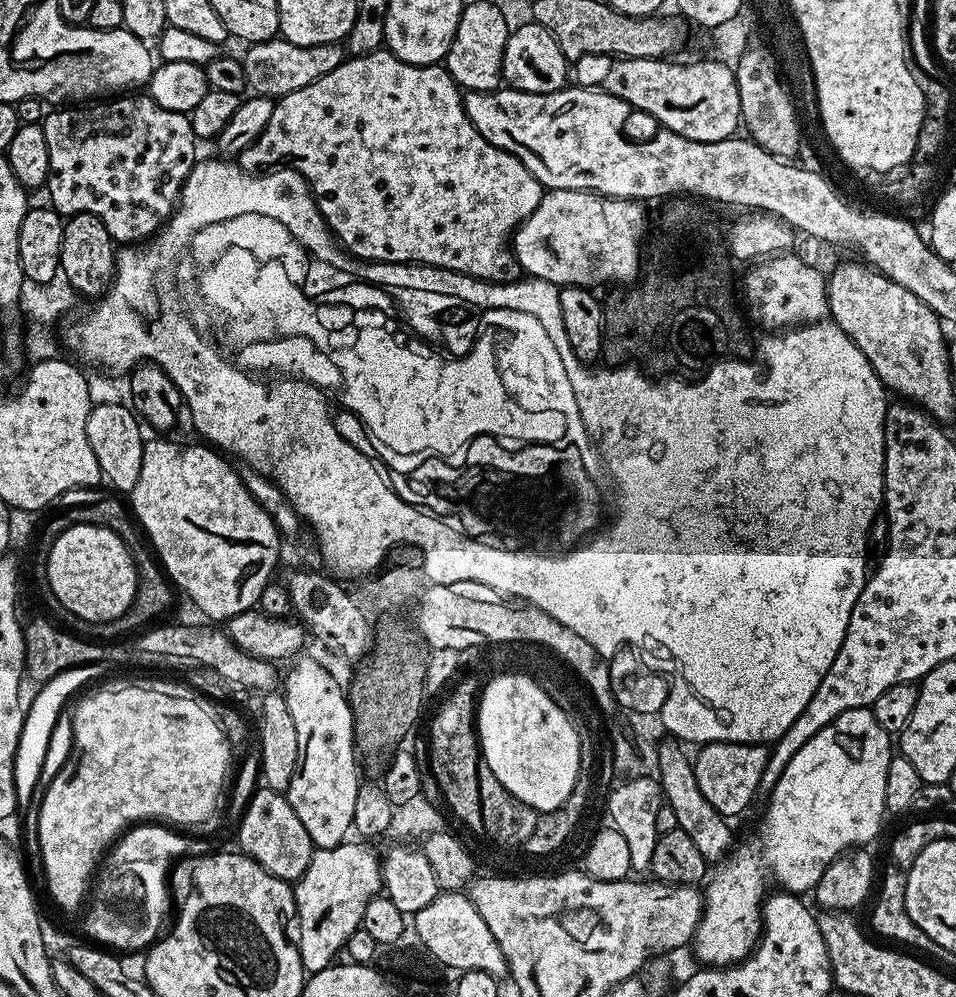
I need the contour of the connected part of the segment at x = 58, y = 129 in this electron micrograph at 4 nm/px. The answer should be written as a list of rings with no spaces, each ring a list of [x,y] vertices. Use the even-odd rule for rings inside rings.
[[[120,94],[107,102],[96,102],[91,106],[64,106],[59,110],[52,111],[49,111],[42,121],[42,127],[46,134],[46,150],[50,150],[50,170],[48,171],[46,193],[48,192],[49,198],[52,199],[49,200],[51,207],[65,218],[77,216],[83,212],[94,214],[94,218],[98,218],[104,223],[106,230],[112,235],[113,241],[117,245],[139,245],[141,242],[155,237],[156,233],[168,223],[169,216],[175,212],[176,205],[180,202],[182,186],[198,159],[198,153],[196,153],[198,141],[192,129],[191,119],[183,112],[166,110],[162,106],[158,106],[158,102],[154,102],[147,94]]]

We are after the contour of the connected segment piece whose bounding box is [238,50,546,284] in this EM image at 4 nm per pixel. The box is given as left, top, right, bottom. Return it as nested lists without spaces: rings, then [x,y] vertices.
[[[387,50],[374,51],[364,56],[353,56],[345,59],[344,63],[338,66],[338,70],[330,70],[330,74],[318,78],[318,82],[310,82],[310,86],[302,86],[302,90],[294,90],[290,94],[279,97],[274,106],[274,114],[270,114],[270,122],[266,122],[266,130],[262,130],[262,134],[250,147],[246,150],[242,150],[242,154],[238,158],[238,163],[245,172],[253,174],[259,173],[261,170],[276,170],[281,166],[287,166],[291,168],[293,172],[297,172],[299,176],[304,177],[304,179],[308,181],[309,189],[316,204],[320,207],[324,221],[328,224],[328,231],[332,233],[340,247],[343,248],[349,256],[356,257],[357,260],[366,260],[378,264],[429,264],[435,268],[445,268],[446,270],[461,272],[463,276],[473,276],[479,280],[489,280],[491,284],[511,284],[512,281],[521,279],[522,269],[520,263],[516,261],[516,255],[514,255],[510,247],[512,233],[519,228],[520,223],[530,218],[530,214],[534,214],[538,202],[544,197],[546,191],[544,185],[536,181],[534,174],[530,174],[530,170],[526,170],[526,166],[522,166],[522,162],[518,158],[514,158],[506,150],[502,150],[498,146],[486,142],[486,138],[482,138],[482,134],[478,134],[478,130],[470,122],[470,118],[464,109],[464,96],[462,95],[461,89],[458,87],[456,81],[452,79],[452,75],[448,73],[447,67],[441,66],[440,64],[427,64],[426,66],[407,64],[399,60],[393,52]]]

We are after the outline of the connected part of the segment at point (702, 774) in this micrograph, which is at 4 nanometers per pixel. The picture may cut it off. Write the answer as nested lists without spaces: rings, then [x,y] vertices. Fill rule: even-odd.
[[[706,744],[694,756],[692,769],[698,778],[698,790],[702,790],[702,798],[718,810],[726,818],[740,816],[752,800],[757,799],[758,782],[762,782],[762,774],[766,770],[769,749],[762,744]]]

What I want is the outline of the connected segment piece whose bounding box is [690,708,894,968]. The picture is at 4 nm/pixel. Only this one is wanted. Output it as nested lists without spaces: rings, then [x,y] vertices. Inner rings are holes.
[[[859,708],[838,714],[830,726],[818,730],[818,734],[790,758],[786,770],[782,770],[782,778],[778,778],[778,786],[766,797],[768,809],[756,840],[744,840],[741,844],[739,841],[717,867],[721,868],[711,873],[708,889],[703,889],[704,913],[700,915],[700,925],[690,945],[701,965],[726,968],[752,954],[762,935],[762,905],[770,892],[768,879],[785,892],[811,893],[834,858],[853,848],[871,845],[886,817],[886,770],[890,770],[893,755],[893,737],[878,726],[871,708]]]

